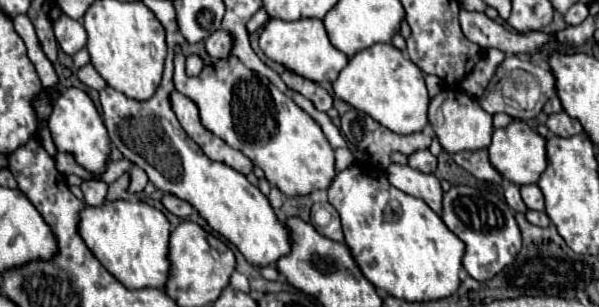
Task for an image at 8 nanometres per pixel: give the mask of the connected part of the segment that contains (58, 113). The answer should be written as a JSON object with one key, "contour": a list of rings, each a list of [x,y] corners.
{"contour":[[[67,88],[61,92],[61,96],[53,104],[53,112],[49,116],[49,132],[51,132],[53,142],[59,152],[73,154],[77,164],[81,164],[89,172],[103,172],[111,144],[109,144],[109,136],[107,136],[105,124],[101,120],[101,114],[97,112],[95,104],[83,90]]]}

